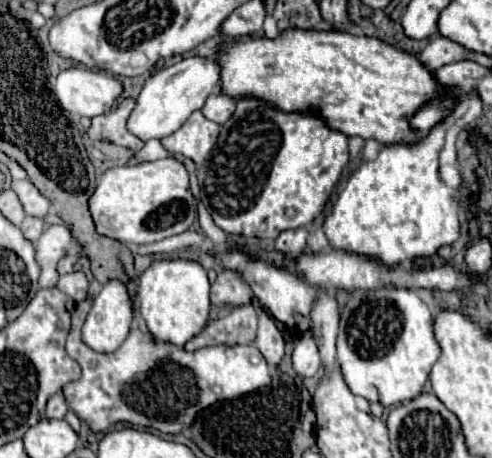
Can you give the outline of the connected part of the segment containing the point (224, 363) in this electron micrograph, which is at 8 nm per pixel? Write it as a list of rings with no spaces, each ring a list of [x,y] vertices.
[[[92,299],[80,301],[72,315],[72,329],[66,341],[66,351],[80,365],[82,375],[76,383],[68,383],[62,389],[62,393],[70,409],[82,421],[86,421],[92,431],[106,431],[110,425],[126,421],[134,427],[152,427],[158,433],[176,435],[180,431],[186,431],[204,407],[216,401],[226,401],[226,399],[246,395],[250,391],[256,391],[268,385],[268,381],[272,381],[270,365],[264,361],[264,355],[254,345],[232,345],[232,347],[214,345],[214,347],[204,347],[190,353],[172,343],[154,341],[152,337],[144,335],[140,329],[134,327],[130,331],[130,337],[126,337],[126,341],[120,345],[116,353],[96,353],[88,345],[84,345],[80,339],[80,327],[90,311],[90,305],[92,305]]]

